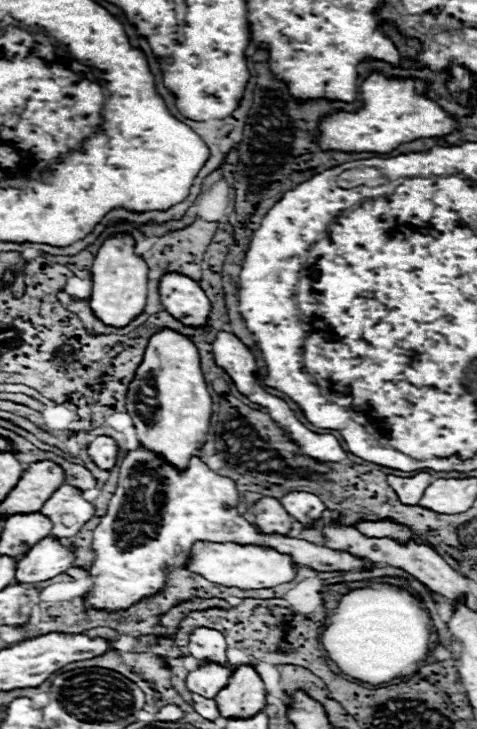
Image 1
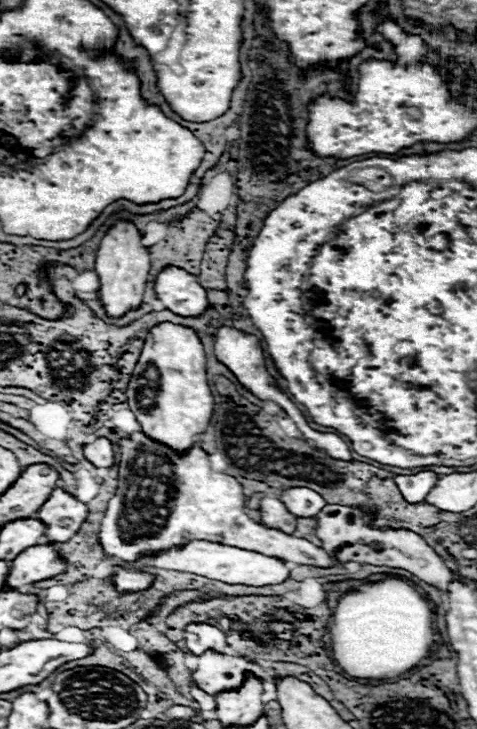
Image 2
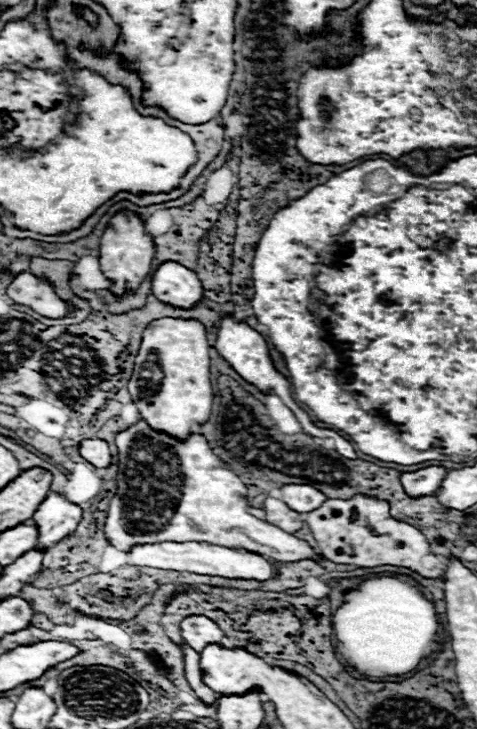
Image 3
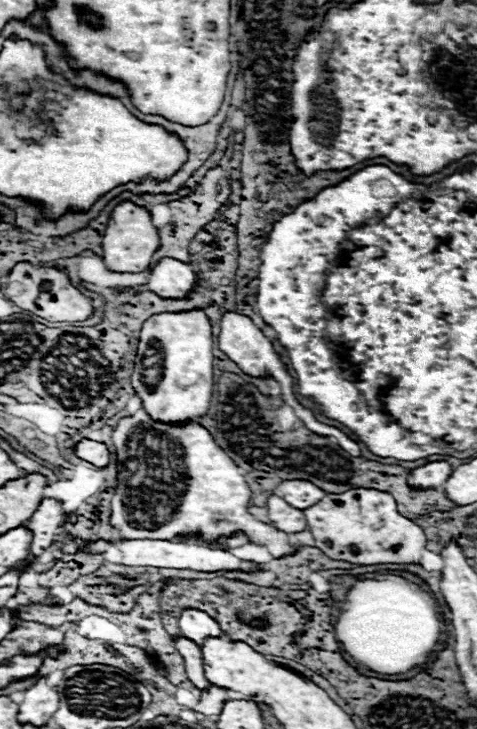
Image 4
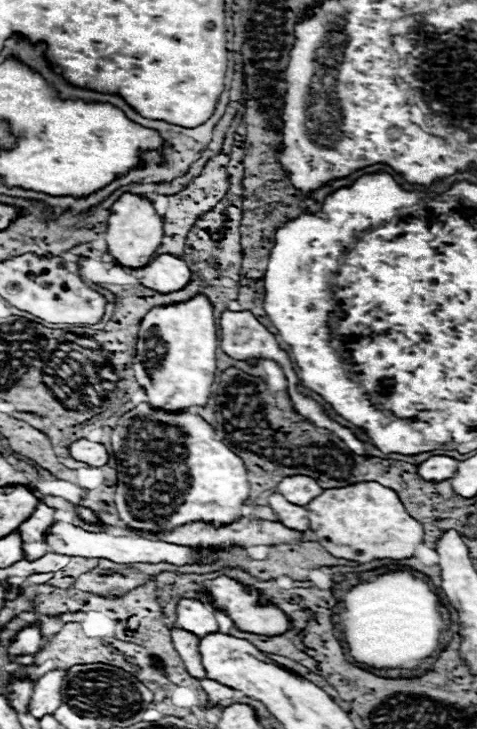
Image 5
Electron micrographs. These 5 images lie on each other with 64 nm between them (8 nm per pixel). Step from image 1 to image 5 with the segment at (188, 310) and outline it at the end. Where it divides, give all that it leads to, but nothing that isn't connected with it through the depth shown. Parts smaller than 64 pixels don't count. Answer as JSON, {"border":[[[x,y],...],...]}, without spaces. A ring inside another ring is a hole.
{"border":[[[162,254],[142,268],[142,284],[162,294],[182,290],[190,282],[190,276],[188,264],[172,254]]]}

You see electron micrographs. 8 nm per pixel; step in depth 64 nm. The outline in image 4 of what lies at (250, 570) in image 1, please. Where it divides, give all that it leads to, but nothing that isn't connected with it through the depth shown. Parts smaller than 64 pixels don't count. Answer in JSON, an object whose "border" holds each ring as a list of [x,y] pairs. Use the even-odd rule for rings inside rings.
{"border":[[[98,540],[96,544],[90,546],[90,550],[92,552],[104,552],[112,544],[122,550],[126,566],[156,566],[156,568],[178,568],[178,570],[198,570],[198,572],[218,572],[218,570],[226,570],[226,572],[234,572],[234,570],[250,572],[250,570],[258,570],[258,564],[252,562],[252,560],[240,560],[234,554],[230,554],[228,550],[202,546],[202,544],[196,544],[196,542],[172,542],[172,540],[104,542],[104,540]]]}

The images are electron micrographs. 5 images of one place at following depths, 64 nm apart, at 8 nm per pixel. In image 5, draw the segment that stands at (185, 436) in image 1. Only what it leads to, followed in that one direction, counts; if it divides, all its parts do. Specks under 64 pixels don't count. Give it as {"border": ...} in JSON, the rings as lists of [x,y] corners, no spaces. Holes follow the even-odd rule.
{"border":[[[204,296],[178,306],[154,308],[140,322],[134,378],[146,390],[148,404],[166,412],[206,406],[216,372],[216,324]]]}

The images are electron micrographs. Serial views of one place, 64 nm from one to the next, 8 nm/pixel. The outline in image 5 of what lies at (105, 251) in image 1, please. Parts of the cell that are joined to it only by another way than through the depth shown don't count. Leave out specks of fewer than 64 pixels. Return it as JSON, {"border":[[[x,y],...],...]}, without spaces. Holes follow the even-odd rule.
{"border":[[[122,194],[120,200],[112,206],[112,214],[108,220],[108,232],[106,232],[106,244],[108,244],[108,256],[114,260],[114,264],[122,268],[144,268],[150,260],[156,248],[162,242],[162,222],[152,206],[150,200],[144,200],[134,194]]]}

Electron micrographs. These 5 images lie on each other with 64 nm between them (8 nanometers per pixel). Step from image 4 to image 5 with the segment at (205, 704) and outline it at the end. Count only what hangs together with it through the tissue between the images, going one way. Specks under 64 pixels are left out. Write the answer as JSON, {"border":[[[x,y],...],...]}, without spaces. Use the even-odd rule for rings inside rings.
{"border":[[[204,678],[202,680],[202,688],[204,688],[206,696],[208,696],[208,706],[222,704],[224,700],[228,700],[228,698],[234,696],[234,690],[232,688],[228,688],[228,686],[220,684],[220,682],[214,682],[210,678]]]}

